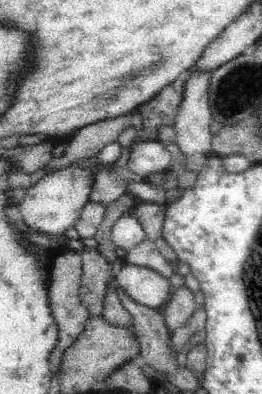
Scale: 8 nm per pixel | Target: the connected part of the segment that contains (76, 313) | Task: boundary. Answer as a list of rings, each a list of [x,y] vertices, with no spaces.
[[[72,244],[66,250],[59,250],[58,255],[52,262],[50,270],[50,286],[48,287],[47,301],[50,312],[54,317],[58,329],[58,342],[49,352],[49,369],[55,376],[58,370],[62,353],[70,348],[78,339],[84,330],[84,323],[88,320],[88,311],[82,306],[80,298],[80,278],[81,278],[81,255],[79,252],[80,244]]]

